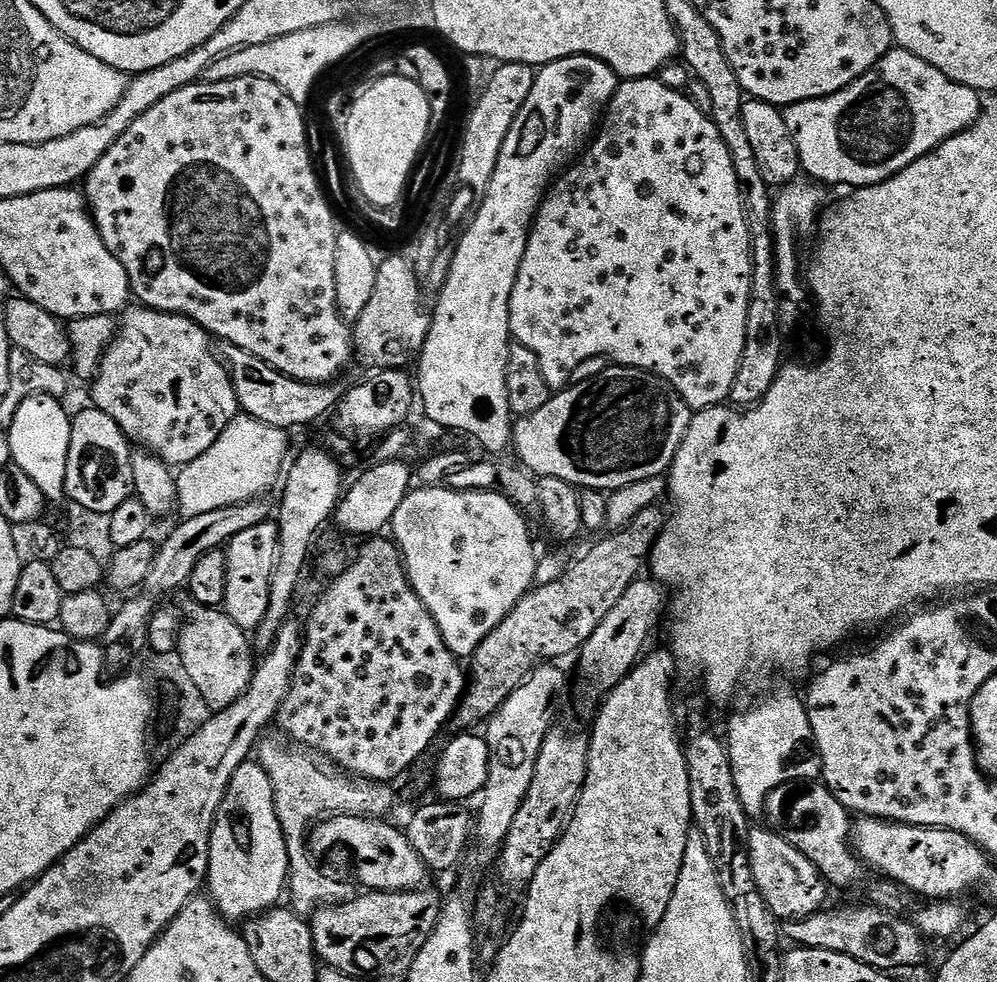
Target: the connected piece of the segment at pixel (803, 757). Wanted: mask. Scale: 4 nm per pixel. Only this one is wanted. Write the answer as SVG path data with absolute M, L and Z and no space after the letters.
M792 692L764 696L753 708L734 713L728 724L726 747L742 810L750 818L764 816L766 798L778 786L816 782L822 776L822 758L816 749L808 709L805 701Z

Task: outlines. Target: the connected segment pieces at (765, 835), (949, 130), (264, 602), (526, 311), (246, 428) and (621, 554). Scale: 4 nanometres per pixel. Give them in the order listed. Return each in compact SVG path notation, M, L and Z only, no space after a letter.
M764 826L749 827L748 862L758 886L758 894L762 894L766 906L770 906L772 913L781 921L801 920L825 907L824 899L830 893L830 888L824 877L814 862L806 858L806 854L790 846L790 842L786 842L778 833Z
M893 47L891 52L887 52L865 76L859 76L849 88L843 88L822 98L789 104L783 109L783 113L786 126L790 130L790 138L794 138L794 146L798 146L800 167L803 175L824 186L829 186L828 184L849 184L849 189L855 190L869 188L871 184L886 182L890 177L898 175L902 170L906 170L906 166L918 162L918 158L930 154L942 142L954 138L959 132L964 132L980 116L981 107L981 93L974 91L970 86L962 86L958 82L946 78L946 74L942 74L942 70L938 70L930 62L910 54L905 48Z
M276 522L250 526L250 530L242 530L226 546L228 557L228 574L226 576L226 598L222 605L223 611L240 628L254 630L266 618L266 610L270 606L270 586L274 566L280 525Z
M660 78L623 81L612 95L602 123L586 151L553 183L540 201L510 298L508 330L515 343L526 346L526 350L534 350L538 366L542 366L542 378L546 378L554 390L569 387L574 370L578 370L586 358L603 356L619 367L651 372L669 384L693 410L723 405L732 395L734 374L738 374L742 350L746 346L746 318L752 285L752 239L742 206L738 174L734 174L734 162L730 162L730 150L726 150L726 142L722 142L722 134L718 134L718 126L714 126L711 115L684 95L688 94L666 86Z
M237 414L202 458L194 458L194 462L176 472L179 515L198 518L198 514L207 514L209 510L222 510L222 506L263 497L267 488L275 484L277 487L289 459L288 436L283 428L266 426L266 422L258 422L252 416Z
M653 506L642 510L634 522L624 528L617 528L605 540L600 540L576 565L569 567L559 580L533 587L531 592L525 594L506 614L506 618L496 629L487 636L478 646L478 650L470 657L470 679L464 689L464 695L458 705L458 720L464 724L480 724L491 720L492 715L522 686L522 682L535 668L545 662L560 662L563 656L579 653L580 647L588 641L590 634L598 630L598 622L614 610L614 606L626 594L626 590L641 575L640 567L645 567L646 561L651 557L652 546L664 528L666 512L663 507Z

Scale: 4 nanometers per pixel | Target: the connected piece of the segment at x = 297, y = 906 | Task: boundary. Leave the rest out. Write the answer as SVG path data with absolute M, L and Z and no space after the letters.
M283 734L265 735L258 745L258 763L270 774L278 822L288 847L290 907L299 916L311 917L329 899L332 884L316 869L310 851L309 836L313 827L329 816L370 816L384 818L396 804L393 785L379 780L357 778L339 768L319 752L295 743Z

